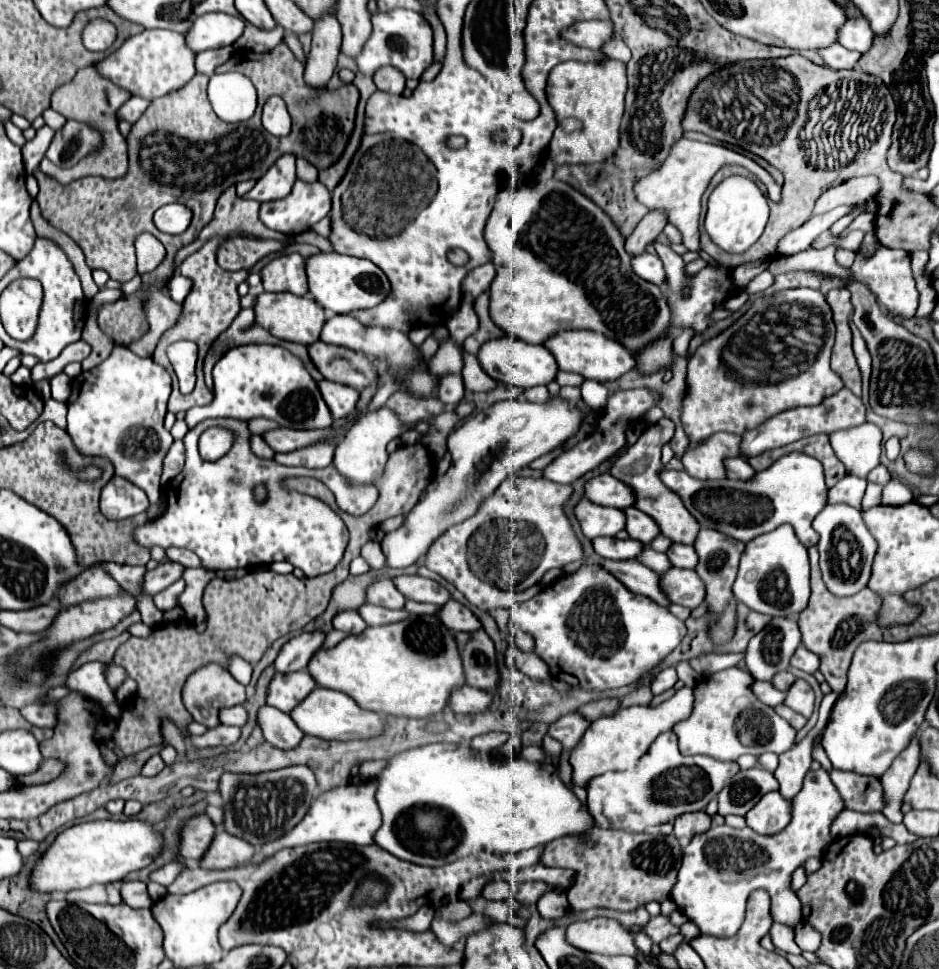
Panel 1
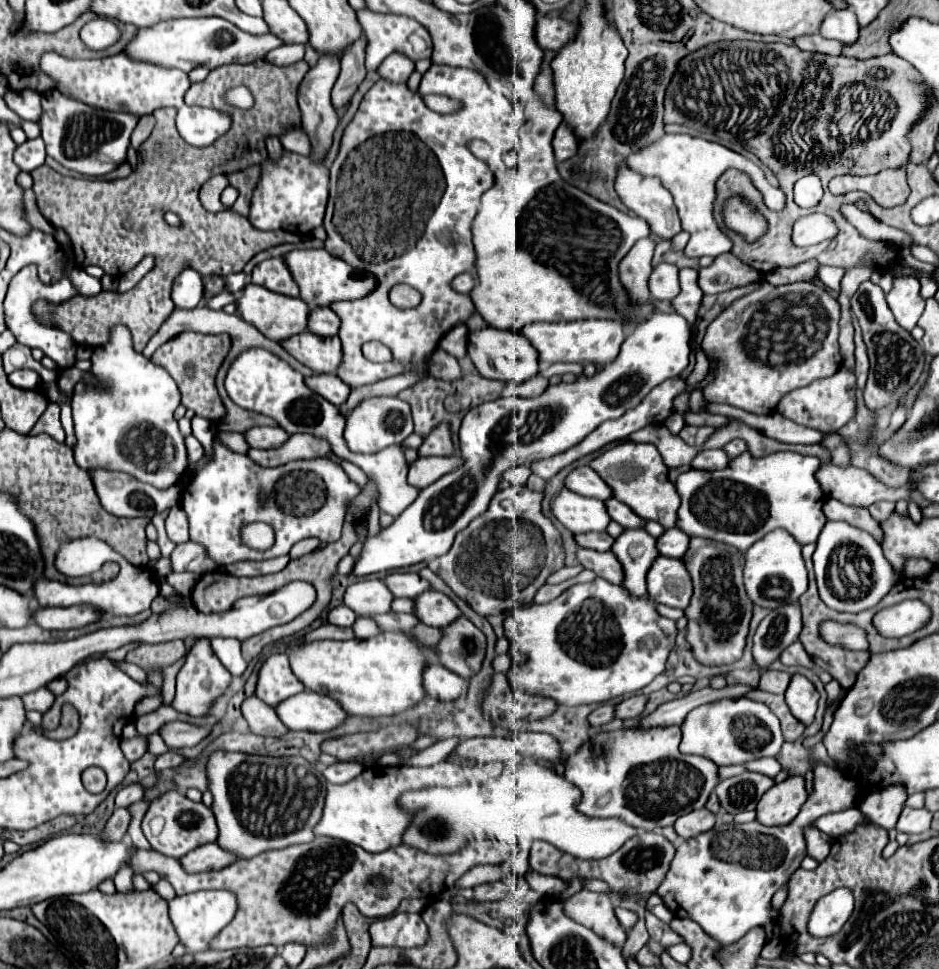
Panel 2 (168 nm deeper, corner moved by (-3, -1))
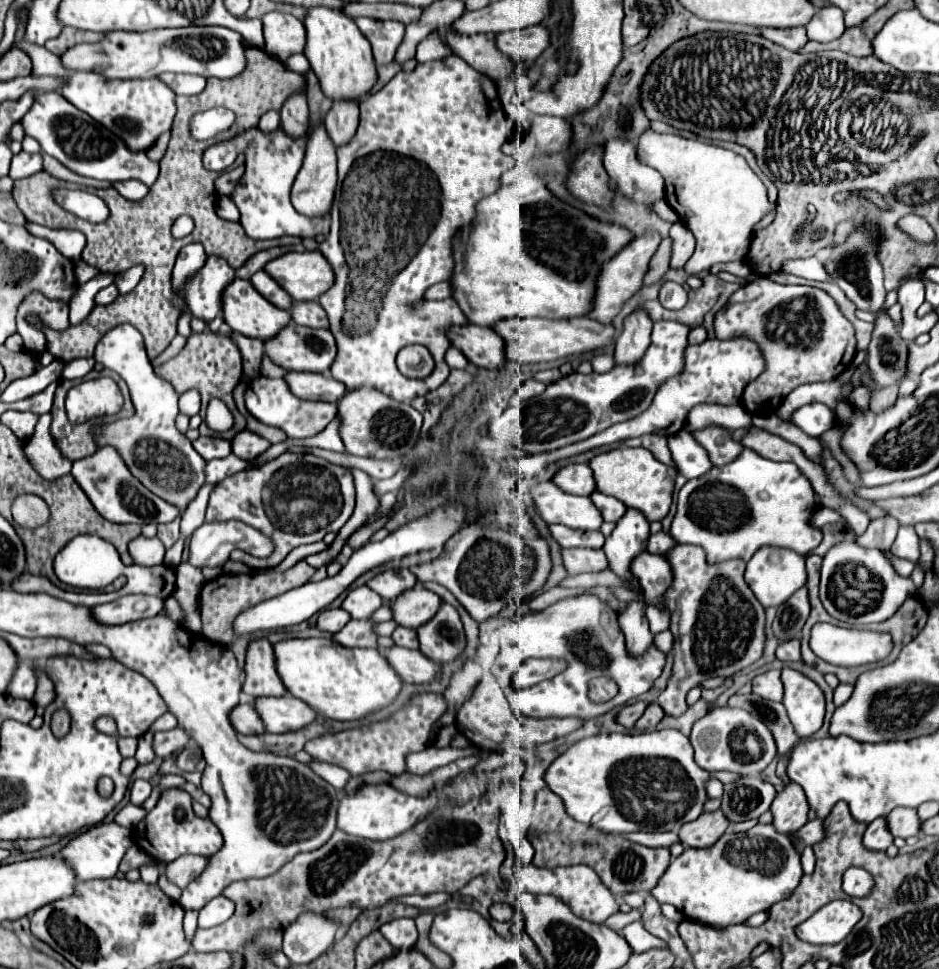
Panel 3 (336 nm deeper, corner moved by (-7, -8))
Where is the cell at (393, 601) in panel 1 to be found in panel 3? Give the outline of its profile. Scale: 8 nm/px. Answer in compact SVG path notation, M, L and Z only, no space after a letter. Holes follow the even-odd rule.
M357 587L349 591L349 595L343 601L343 609L353 617L353 619L371 619L371 615L383 605L383 597L379 597L373 589L369 587Z

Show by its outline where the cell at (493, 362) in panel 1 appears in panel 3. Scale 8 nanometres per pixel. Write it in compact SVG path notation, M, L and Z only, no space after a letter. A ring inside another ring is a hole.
M473 323L451 327L449 339L475 367L499 369L507 359L505 341L491 327L479 327Z

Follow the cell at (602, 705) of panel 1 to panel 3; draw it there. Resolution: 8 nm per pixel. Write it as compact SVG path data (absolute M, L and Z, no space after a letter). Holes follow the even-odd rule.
M651 703L647 709L645 709L645 713L643 713L643 717L639 717L639 721L635 723L635 729L639 729L639 731L643 731L643 729L653 729L661 719L663 719L663 709L657 705L657 703Z

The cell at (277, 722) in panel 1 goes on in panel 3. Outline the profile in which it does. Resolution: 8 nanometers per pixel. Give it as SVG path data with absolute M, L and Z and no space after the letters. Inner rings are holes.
M253 703L237 705L231 711L231 723L243 735L261 735L265 731L263 729L263 719L259 717L259 713L257 713L257 709L255 709Z

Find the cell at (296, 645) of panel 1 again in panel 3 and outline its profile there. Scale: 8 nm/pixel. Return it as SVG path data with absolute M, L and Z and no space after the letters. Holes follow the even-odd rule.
M349 621L333 635L333 641L343 647L375 647L377 637L373 633L373 621Z

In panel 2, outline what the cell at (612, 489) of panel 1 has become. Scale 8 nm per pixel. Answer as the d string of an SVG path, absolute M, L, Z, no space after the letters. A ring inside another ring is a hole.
M589 466L575 468L565 478L565 488L569 488L571 492L577 492L581 496L589 496L589 498L597 498L597 500L611 498L611 488Z

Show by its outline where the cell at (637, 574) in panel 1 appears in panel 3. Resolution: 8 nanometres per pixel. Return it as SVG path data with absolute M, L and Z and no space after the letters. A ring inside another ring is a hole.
M563 549L563 563L569 575L609 569L609 561L601 549Z

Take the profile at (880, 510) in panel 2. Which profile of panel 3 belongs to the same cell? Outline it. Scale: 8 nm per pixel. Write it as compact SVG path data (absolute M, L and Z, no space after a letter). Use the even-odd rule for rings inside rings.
M879 517L879 519L873 519L867 527L867 531L857 537L857 543L865 545L865 547L877 547L877 549L889 549L891 543L895 541L895 535L897 535L897 529L899 529L899 521L895 517Z

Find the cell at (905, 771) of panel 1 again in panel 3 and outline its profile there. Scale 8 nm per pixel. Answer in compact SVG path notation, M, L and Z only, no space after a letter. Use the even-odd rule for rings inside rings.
M877 817L875 821L871 821L867 825L867 831L865 831L865 837L863 837L863 845L867 849L885 851L891 843L893 843L893 835L887 829L887 819L885 817Z

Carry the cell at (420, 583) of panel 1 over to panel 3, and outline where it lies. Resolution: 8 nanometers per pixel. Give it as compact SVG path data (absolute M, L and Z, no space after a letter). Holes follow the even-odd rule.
M399 569L399 571L379 573L367 585L375 593L379 593L385 601L395 601L403 591L419 587L419 579L409 569Z

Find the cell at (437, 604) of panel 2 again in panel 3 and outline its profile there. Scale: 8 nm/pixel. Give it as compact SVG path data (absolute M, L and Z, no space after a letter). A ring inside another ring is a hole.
M417 587L417 589L405 591L401 597L397 597L395 603L391 603L395 613L393 619L399 625L419 629L421 625L431 621L431 617L435 617L435 613L439 611L439 605L443 605L439 595L423 587Z

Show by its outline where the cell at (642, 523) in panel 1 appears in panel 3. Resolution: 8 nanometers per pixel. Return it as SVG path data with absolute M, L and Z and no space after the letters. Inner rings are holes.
M595 491L595 493L591 495L591 501L597 505L597 509L601 511L603 519L605 519L605 521L611 521L611 523L617 523L617 521L623 517L623 513L627 511L627 507L625 507L619 499L609 497L609 495L603 495L603 493L599 493L599 491Z

